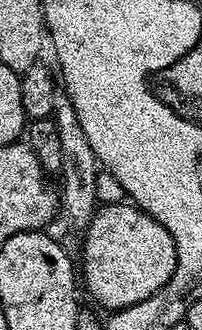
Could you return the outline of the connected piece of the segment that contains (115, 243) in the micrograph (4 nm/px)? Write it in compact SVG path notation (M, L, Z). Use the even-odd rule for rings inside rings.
M131 203L101 204L83 237L82 285L104 311L128 309L150 299L176 270L176 244L170 231Z

